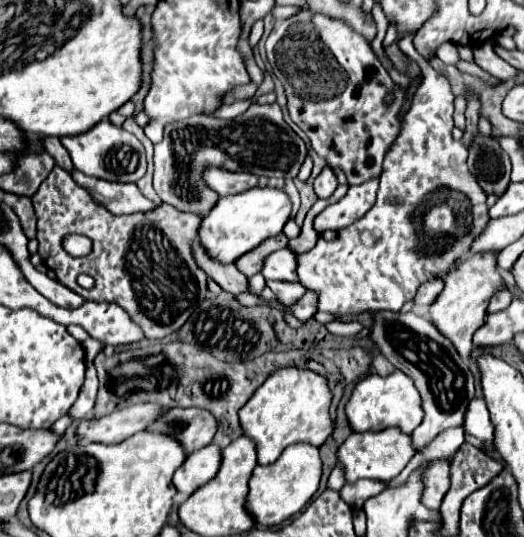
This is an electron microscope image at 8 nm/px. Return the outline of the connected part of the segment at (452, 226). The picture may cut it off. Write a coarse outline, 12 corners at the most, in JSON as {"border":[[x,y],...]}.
{"border":[[423,82],[373,208],[299,254],[319,310],[401,310],[469,252],[489,214]]}

